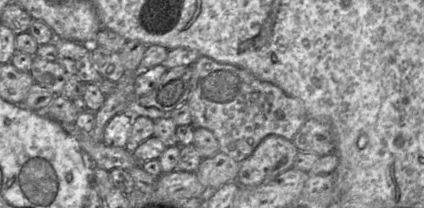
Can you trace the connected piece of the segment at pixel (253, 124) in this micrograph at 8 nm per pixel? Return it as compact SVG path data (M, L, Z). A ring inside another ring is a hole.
M199 56L192 65L192 85L187 100L192 115L191 126L212 131L220 151L238 162L250 156L269 135L292 140L308 118L302 101L243 68L207 56Z

